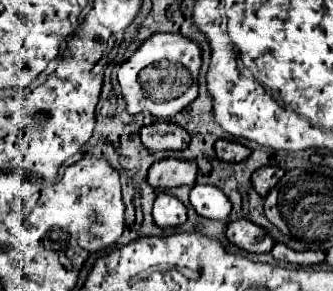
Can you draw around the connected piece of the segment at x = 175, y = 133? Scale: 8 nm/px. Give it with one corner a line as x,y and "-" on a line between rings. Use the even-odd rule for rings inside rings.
155,121
141,127
141,141
149,151
179,151
191,141
189,133
171,121

